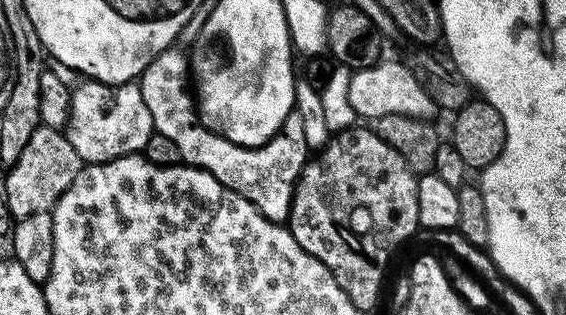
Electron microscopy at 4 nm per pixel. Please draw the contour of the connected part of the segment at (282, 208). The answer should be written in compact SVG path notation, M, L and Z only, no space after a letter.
M179 48L162 50L145 67L137 85L145 96L149 116L153 116L155 133L169 136L169 140L177 144L179 157L186 165L209 171L222 186L228 186L250 200L270 222L283 224L288 221L286 218L291 210L291 197L295 194L295 181L303 170L303 161L309 157L305 128L298 116L290 119L289 128L284 129L281 136L258 148L238 146L207 130L199 124L197 102L189 85L188 55Z

